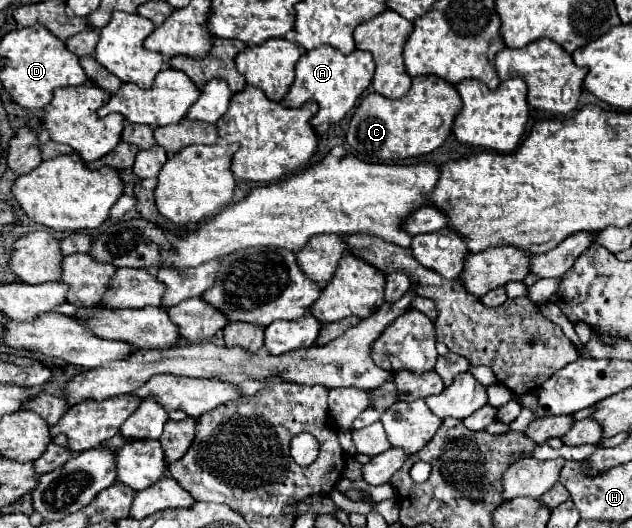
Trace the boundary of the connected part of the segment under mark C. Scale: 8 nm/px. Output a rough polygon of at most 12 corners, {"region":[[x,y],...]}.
{"region":[[436,75],[368,93],[346,141],[364,161],[428,155],[462,99]]}

